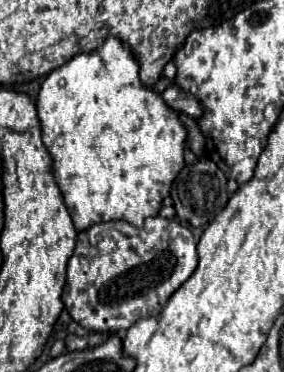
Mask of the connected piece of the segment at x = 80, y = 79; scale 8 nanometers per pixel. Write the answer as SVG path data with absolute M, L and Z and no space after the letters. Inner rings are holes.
M109 37L101 47L97 47L93 53L81 53L77 57L73 57L71 61L67 61L65 65L57 67L55 71L51 71L45 81L41 83L41 89L39 89L39 95L37 95L37 101L35 101L35 107L37 107L37 115L39 115L39 121L41 121L41 139L53 159L53 179L55 183L59 185L61 189L61 195L63 195L63 201L71 213L71 219L77 227L77 231L85 231L89 229L91 225L95 223L103 223L103 221L113 221L113 219L121 219L121 221L127 221L135 227L141 227L143 225L143 219L147 217L155 217L159 215L159 207L163 203L163 199L169 195L169 189L171 189L171 183L175 179L175 175L185 167L185 161L183 161L183 149L185 149L185 139L187 139L187 133L183 129L183 125L179 123L179 117L177 117L177 111L169 109L167 103L163 103L161 95L157 91L151 91L147 89L141 81L139 81L139 63L137 59L131 55L131 49L121 43L119 39L115 37Z

